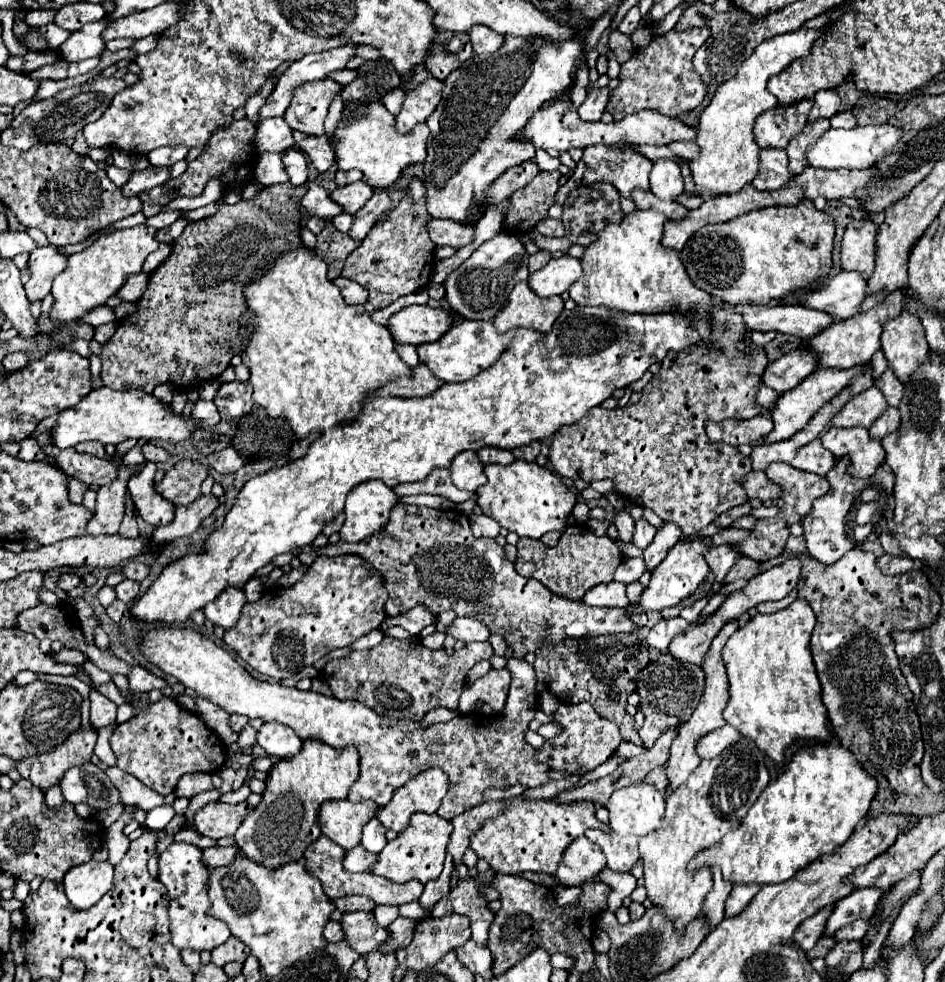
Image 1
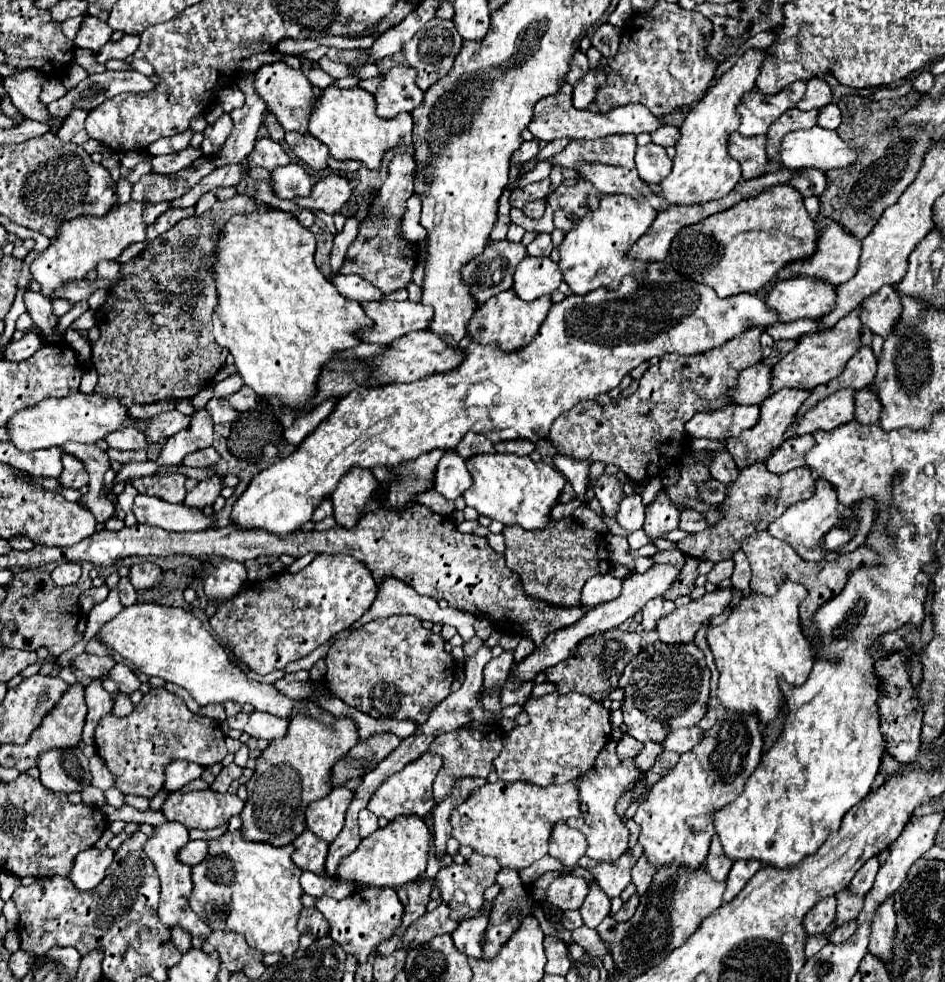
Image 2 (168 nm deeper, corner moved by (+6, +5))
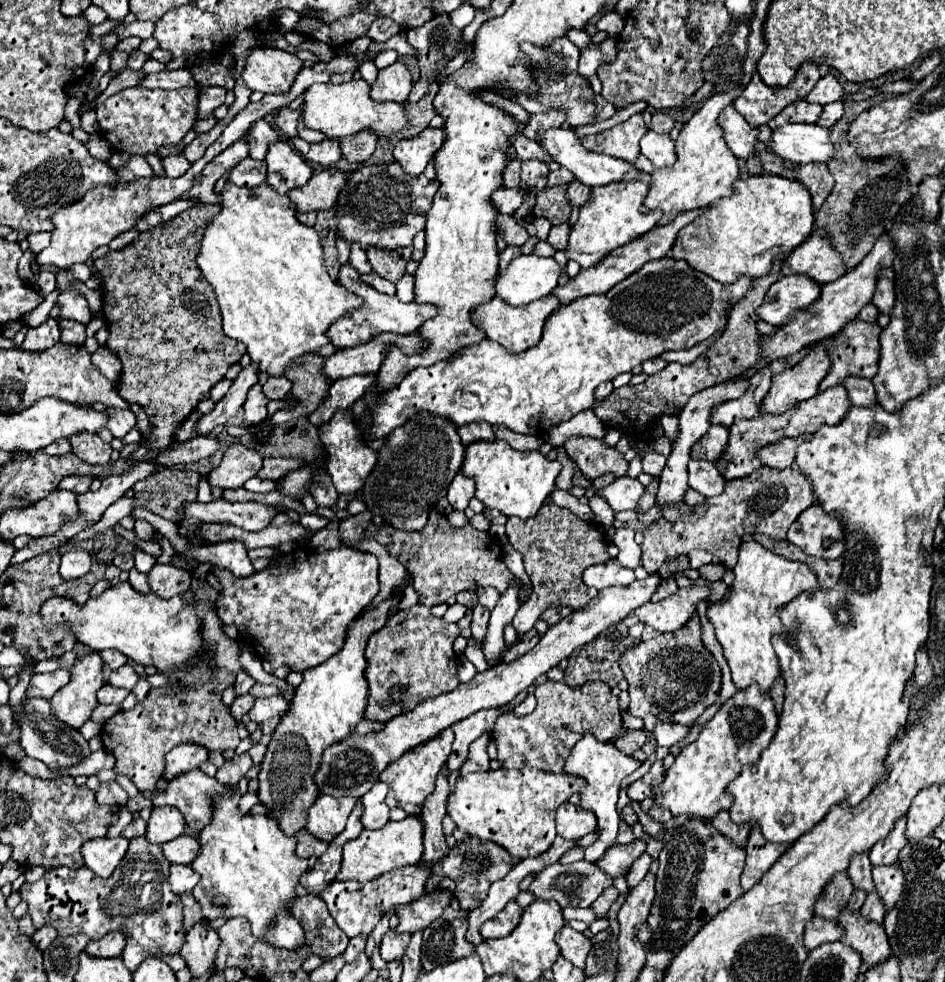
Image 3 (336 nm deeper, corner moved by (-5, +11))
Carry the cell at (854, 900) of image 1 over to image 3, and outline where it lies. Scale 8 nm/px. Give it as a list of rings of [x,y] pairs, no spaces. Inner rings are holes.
[[[906,817],[896,821],[892,833],[884,841],[878,841],[872,847],[872,851],[870,851],[872,867],[876,867],[876,865],[894,865],[898,861],[898,853],[906,845],[904,831],[906,831]]]

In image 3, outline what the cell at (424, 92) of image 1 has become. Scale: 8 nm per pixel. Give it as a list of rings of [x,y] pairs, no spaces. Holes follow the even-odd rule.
[[[396,61],[378,73],[370,97],[378,103],[388,103],[388,101],[406,103],[410,91],[412,91],[412,73],[402,61]]]

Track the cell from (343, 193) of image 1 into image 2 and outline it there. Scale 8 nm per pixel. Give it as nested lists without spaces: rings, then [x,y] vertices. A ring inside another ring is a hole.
[[[329,173],[313,185],[311,195],[293,199],[293,203],[301,209],[325,211],[325,213],[333,215],[347,203],[351,193],[353,193],[353,187],[351,187],[349,179],[345,179],[343,175],[337,175],[337,173]]]

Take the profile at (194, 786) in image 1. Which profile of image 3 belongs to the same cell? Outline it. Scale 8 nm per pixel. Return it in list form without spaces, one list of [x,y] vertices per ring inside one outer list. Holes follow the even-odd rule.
[[[188,743],[188,745],[178,745],[166,755],[166,771],[164,779],[172,781],[180,773],[188,773],[192,769],[198,769],[204,761],[208,759],[208,751],[200,745]]]

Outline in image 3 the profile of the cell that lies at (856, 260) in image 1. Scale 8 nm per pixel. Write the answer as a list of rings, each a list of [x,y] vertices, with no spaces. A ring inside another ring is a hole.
[[[814,229],[804,245],[798,245],[782,263],[784,275],[808,275],[816,283],[824,285],[836,281],[846,273],[840,253],[832,249],[832,239],[822,229]]]

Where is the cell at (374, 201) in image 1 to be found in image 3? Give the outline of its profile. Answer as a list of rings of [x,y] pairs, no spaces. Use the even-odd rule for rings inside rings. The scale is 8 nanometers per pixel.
[[[350,263],[340,265],[338,283],[344,285],[348,291],[352,291],[352,293],[356,293],[356,295],[360,295],[360,297],[364,299],[364,305],[362,305],[360,309],[352,311],[352,313],[348,313],[348,315],[344,315],[344,317],[340,317],[340,319],[334,321],[332,327],[328,329],[328,337],[330,337],[332,343],[334,343],[336,347],[340,347],[340,349],[342,349],[342,347],[350,347],[350,345],[356,347],[356,345],[368,343],[372,337],[376,337],[376,335],[380,335],[380,333],[386,333],[386,331],[396,333],[396,335],[414,333],[424,321],[428,321],[428,319],[432,319],[432,317],[436,315],[436,307],[434,307],[434,305],[428,305],[428,303],[420,305],[420,303],[414,303],[414,301],[412,301],[412,303],[402,303],[396,295],[390,297],[390,295],[378,293],[376,289],[372,289],[370,285],[366,285],[366,283],[360,279],[358,271],[356,271]]]

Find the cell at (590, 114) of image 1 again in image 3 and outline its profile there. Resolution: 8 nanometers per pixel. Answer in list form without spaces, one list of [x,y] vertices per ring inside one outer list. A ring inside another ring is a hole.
[[[606,39],[600,45],[590,43],[590,47],[582,51],[578,73],[588,79],[588,83],[594,89],[594,93],[602,91],[602,83],[600,83],[600,79],[596,75],[598,67],[604,65],[604,63],[610,63],[612,59],[616,59],[616,41],[614,39]]]

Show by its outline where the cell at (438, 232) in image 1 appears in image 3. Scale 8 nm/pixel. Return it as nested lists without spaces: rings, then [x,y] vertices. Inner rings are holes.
[[[432,161],[420,177],[406,175],[396,163],[360,167],[350,175],[348,185],[338,197],[338,235],[348,243],[358,241],[362,247],[410,247],[414,235],[426,227],[426,215],[438,189],[438,179],[434,175]]]

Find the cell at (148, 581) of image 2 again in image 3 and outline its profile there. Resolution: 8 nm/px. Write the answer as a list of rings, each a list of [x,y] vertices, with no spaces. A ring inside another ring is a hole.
[[[156,563],[148,573],[148,583],[152,587],[152,593],[156,593],[162,599],[170,599],[174,595],[186,593],[190,587],[190,579],[192,579],[190,571],[178,569],[170,563],[166,565]]]

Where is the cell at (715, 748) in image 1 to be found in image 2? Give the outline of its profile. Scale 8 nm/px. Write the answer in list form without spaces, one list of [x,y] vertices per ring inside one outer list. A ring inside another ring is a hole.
[[[689,727],[689,729],[677,729],[671,731],[665,739],[663,739],[663,749],[667,751],[675,751],[675,753],[685,753],[691,747],[695,747],[701,741],[701,735],[705,735],[705,731],[701,731],[699,727]]]

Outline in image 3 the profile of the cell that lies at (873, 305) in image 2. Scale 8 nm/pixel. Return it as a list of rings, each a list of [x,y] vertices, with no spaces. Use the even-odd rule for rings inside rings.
[[[884,269],[878,277],[878,283],[876,283],[876,293],[874,293],[874,299],[872,303],[876,305],[876,309],[884,315],[890,315],[892,311],[892,305],[896,303],[896,293],[894,293],[894,273],[892,269]]]

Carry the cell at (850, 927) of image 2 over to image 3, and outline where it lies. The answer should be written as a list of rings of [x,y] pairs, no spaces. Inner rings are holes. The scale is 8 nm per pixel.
[[[870,893],[870,895],[866,897],[866,901],[864,901],[860,913],[862,913],[864,917],[868,917],[870,921],[882,923],[882,921],[884,921],[884,915],[886,915],[886,909],[884,909],[880,897],[878,897],[876,893]]]

